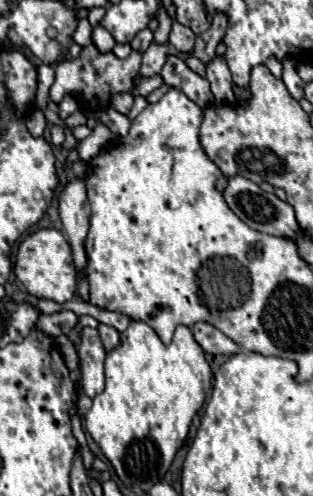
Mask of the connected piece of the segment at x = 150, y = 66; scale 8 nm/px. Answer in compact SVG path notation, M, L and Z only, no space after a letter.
M152 42L148 46L148 50L144 52L144 56L142 56L140 74L142 76L154 76L154 74L158 74L162 70L162 66L164 66L164 58L168 58L168 50L170 50L168 44L156 44L156 42Z

